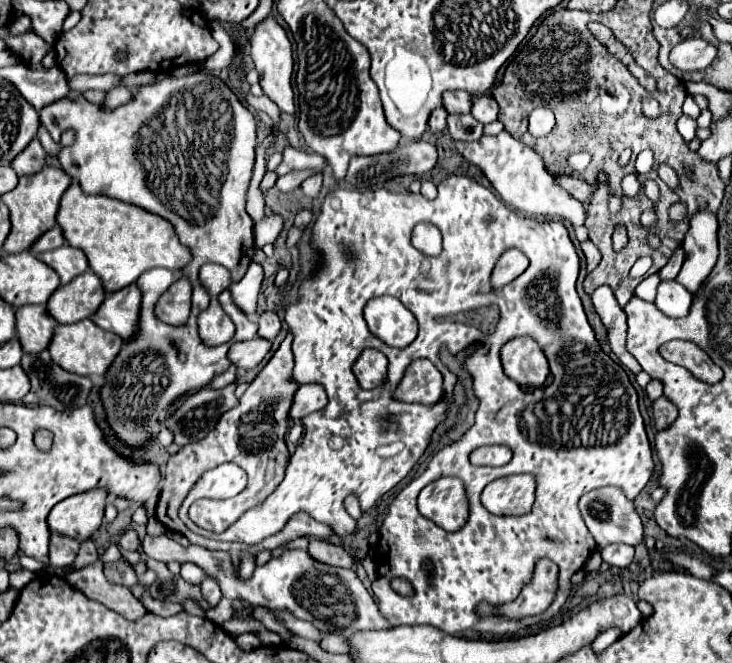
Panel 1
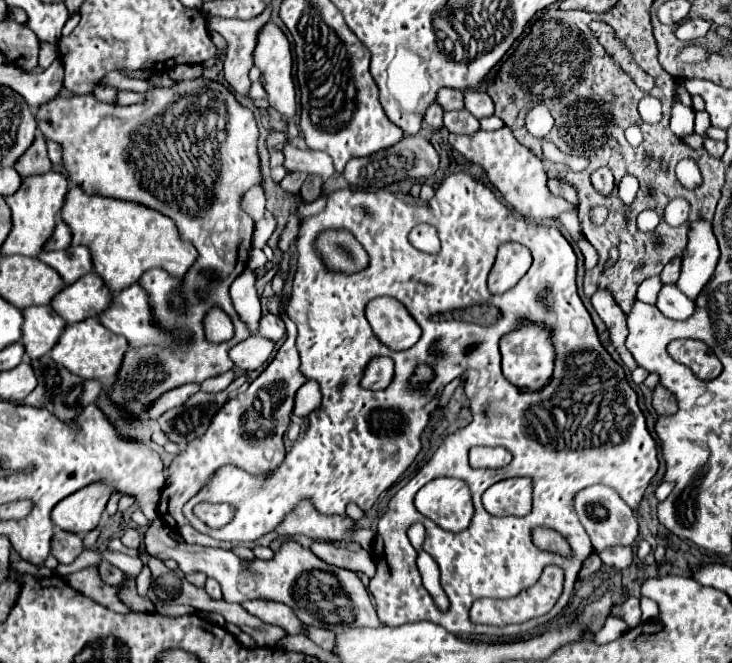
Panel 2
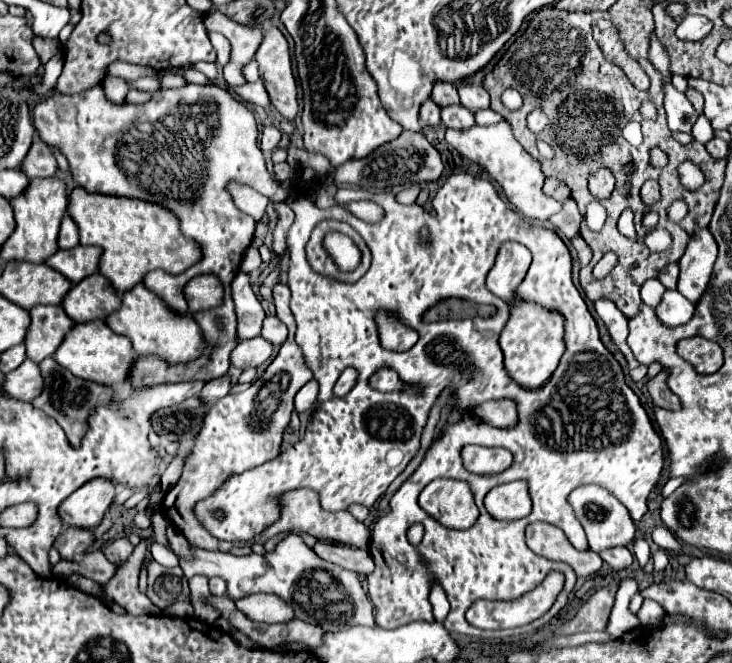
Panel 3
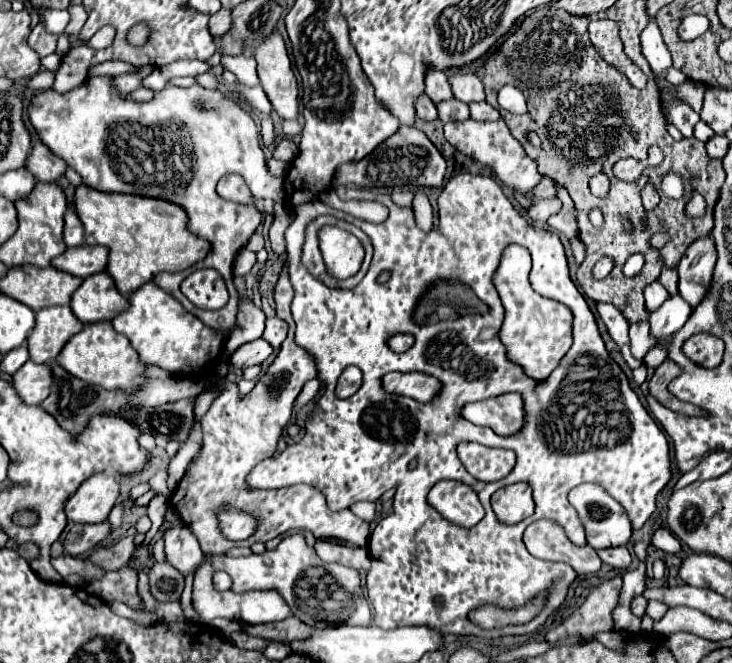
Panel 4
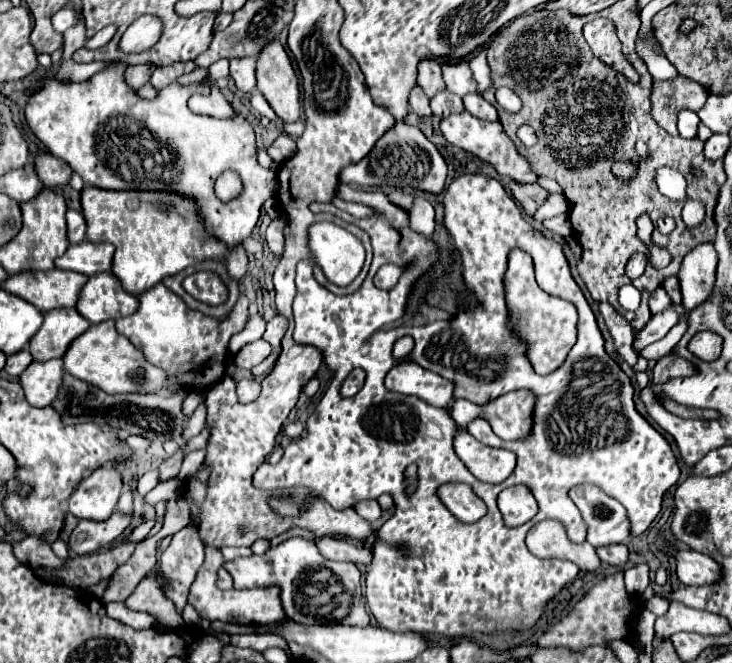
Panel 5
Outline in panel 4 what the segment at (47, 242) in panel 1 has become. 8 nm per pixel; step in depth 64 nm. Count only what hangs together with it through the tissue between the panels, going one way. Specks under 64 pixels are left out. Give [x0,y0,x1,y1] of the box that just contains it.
[64,210,84,246]

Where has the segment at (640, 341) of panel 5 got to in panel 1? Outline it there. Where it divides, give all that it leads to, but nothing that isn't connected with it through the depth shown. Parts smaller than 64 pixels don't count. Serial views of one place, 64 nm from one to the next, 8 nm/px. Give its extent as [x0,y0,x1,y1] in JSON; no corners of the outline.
[656,282,692,318]

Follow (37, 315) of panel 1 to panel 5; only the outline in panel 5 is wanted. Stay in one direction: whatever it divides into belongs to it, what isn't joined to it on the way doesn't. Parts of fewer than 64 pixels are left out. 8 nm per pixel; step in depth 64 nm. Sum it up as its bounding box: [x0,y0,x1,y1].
[30,308,90,362]

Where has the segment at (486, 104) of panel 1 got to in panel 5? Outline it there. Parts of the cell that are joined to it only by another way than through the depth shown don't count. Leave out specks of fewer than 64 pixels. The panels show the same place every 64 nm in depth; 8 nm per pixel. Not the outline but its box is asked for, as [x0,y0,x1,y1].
[442,60,476,96]

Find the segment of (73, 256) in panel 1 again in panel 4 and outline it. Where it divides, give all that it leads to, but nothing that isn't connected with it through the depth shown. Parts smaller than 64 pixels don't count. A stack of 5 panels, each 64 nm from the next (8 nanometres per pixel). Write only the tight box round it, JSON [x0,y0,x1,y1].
[52,244,108,278]

